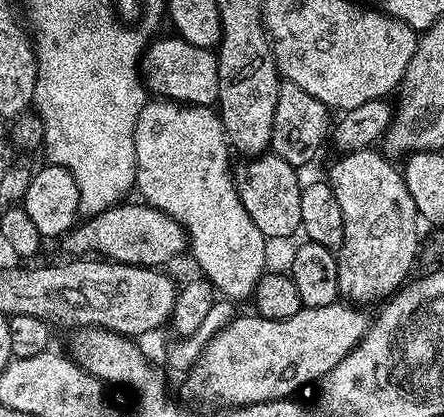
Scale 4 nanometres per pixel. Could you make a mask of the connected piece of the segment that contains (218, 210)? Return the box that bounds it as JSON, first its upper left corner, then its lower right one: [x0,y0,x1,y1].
[135,99,267,303]

